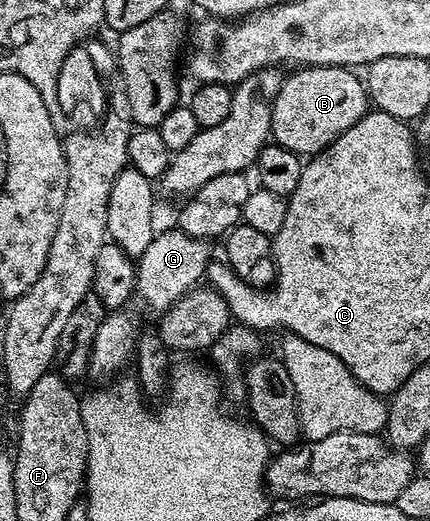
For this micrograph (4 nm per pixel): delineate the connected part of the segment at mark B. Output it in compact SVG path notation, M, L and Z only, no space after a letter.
M311 65L298 68L281 82L279 95L275 95L275 103L271 111L271 137L276 144L290 149L298 155L316 155L322 153L332 141L339 139L347 127L359 123L366 113L370 112L371 102L366 82L356 77L352 68L343 65Z

